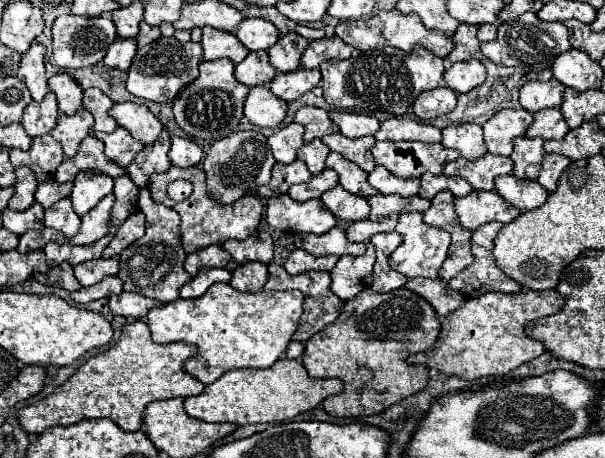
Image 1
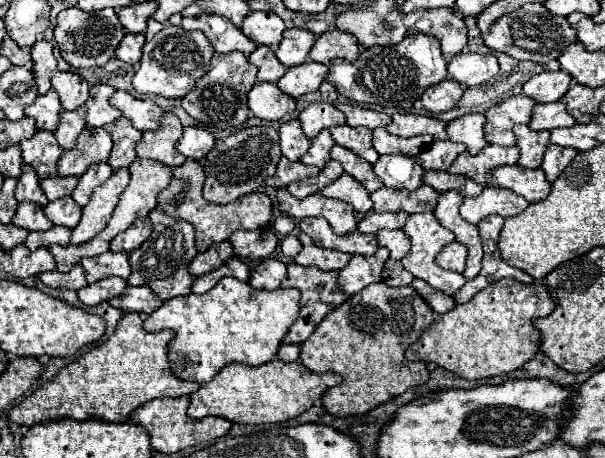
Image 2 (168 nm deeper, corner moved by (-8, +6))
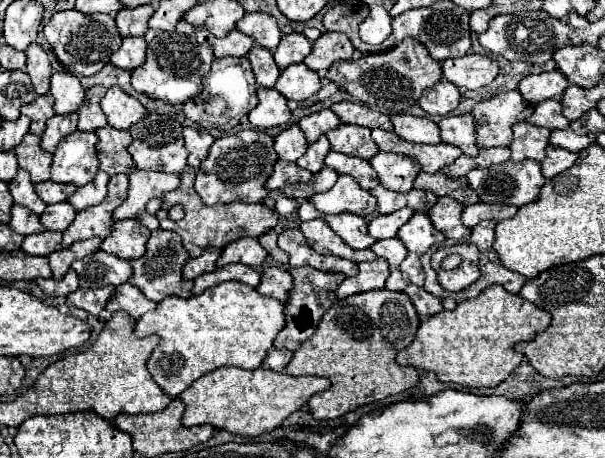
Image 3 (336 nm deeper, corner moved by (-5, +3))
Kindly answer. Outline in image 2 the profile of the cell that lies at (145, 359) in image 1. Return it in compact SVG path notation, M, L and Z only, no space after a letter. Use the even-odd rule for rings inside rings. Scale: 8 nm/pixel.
M125 313L115 333L93 351L63 367L53 381L39 387L31 397L9 411L9 419L17 425L39 425L61 419L101 419L123 423L143 403L155 397L181 397L197 391L201 383L177 379L171 373L167 347L175 337L173 331L147 333L139 313Z

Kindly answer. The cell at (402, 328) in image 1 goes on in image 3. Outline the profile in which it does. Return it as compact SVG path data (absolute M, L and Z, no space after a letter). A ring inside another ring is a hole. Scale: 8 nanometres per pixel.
M372 290L356 296L348 296L344 300L334 302L328 312L322 316L316 332L308 342L302 342L302 346L294 352L292 360L286 366L286 374L290 376L324 376L332 382L330 390L314 394L308 400L308 410L316 420L332 420L340 418L350 410L356 410L358 406L388 398L392 394L404 392L418 384L418 370L396 364L396 354L406 348L418 330L418 314L410 302L410 298L404 292L390 292L390 290Z

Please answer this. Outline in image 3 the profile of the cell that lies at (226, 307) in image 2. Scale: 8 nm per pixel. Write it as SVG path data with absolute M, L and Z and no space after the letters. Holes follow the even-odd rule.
M224 282L188 300L178 296L164 298L156 310L136 320L134 334L160 336L160 344L150 354L146 368L162 392L176 398L194 380L216 368L258 368L284 324L284 306L280 306L280 302L258 294L256 288L246 284Z

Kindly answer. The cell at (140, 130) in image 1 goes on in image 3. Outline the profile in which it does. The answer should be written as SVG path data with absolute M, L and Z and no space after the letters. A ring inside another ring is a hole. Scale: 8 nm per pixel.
M118 86L108 88L106 96L102 98L102 110L108 118L108 124L118 130L128 130L132 124L144 118L146 112L146 108L136 98L132 98Z

